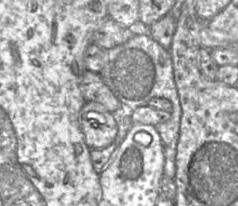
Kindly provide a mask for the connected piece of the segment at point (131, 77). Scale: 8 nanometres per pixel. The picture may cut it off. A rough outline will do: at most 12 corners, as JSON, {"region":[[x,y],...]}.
{"region":[[139,30],[99,74],[129,112],[171,102],[155,127],[174,180],[181,106],[169,51]]}

